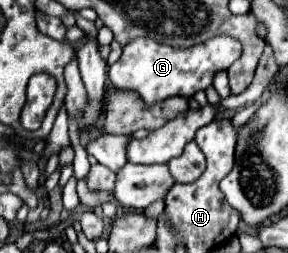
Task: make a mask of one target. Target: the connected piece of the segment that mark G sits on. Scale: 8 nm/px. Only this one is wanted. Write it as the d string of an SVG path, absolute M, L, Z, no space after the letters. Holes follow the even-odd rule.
M217 35L213 39L207 39L187 49L167 47L153 39L143 37L143 39L133 39L127 47L123 47L119 61L109 67L107 75L115 89L133 91L139 95L139 99L145 105L149 105L149 101L157 103L175 95L191 97L197 91L205 91L207 87L213 85L213 77L219 71L227 71L239 59L239 55L241 55L241 43L231 35ZM205 45L215 45L215 49ZM149 91L155 91L155 93L149 93Z

